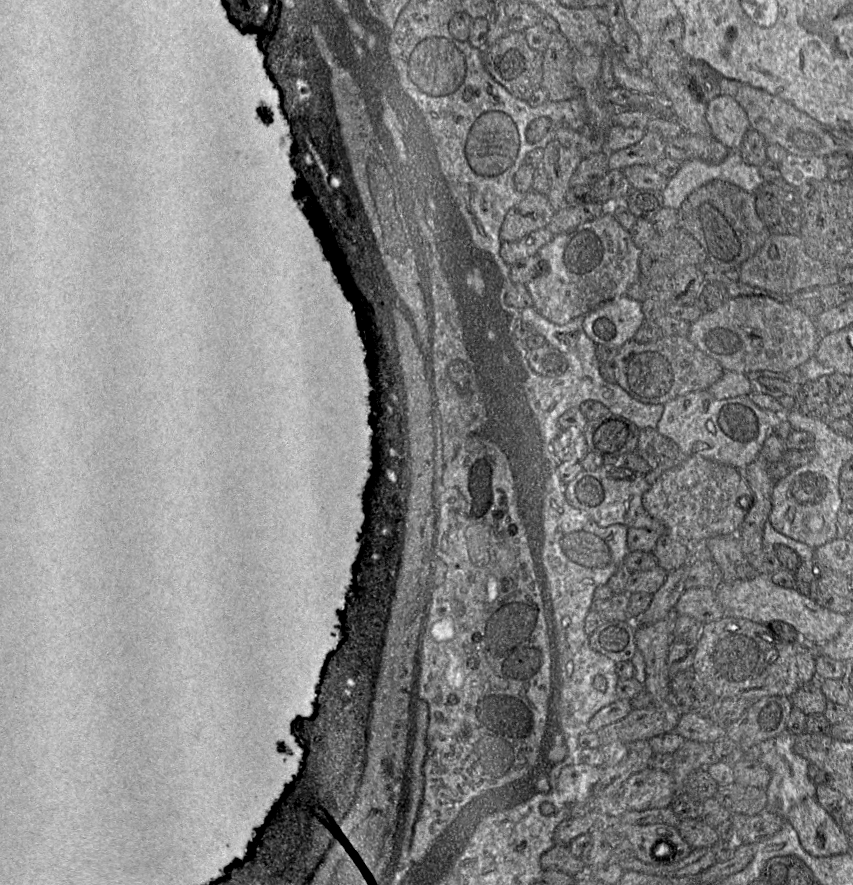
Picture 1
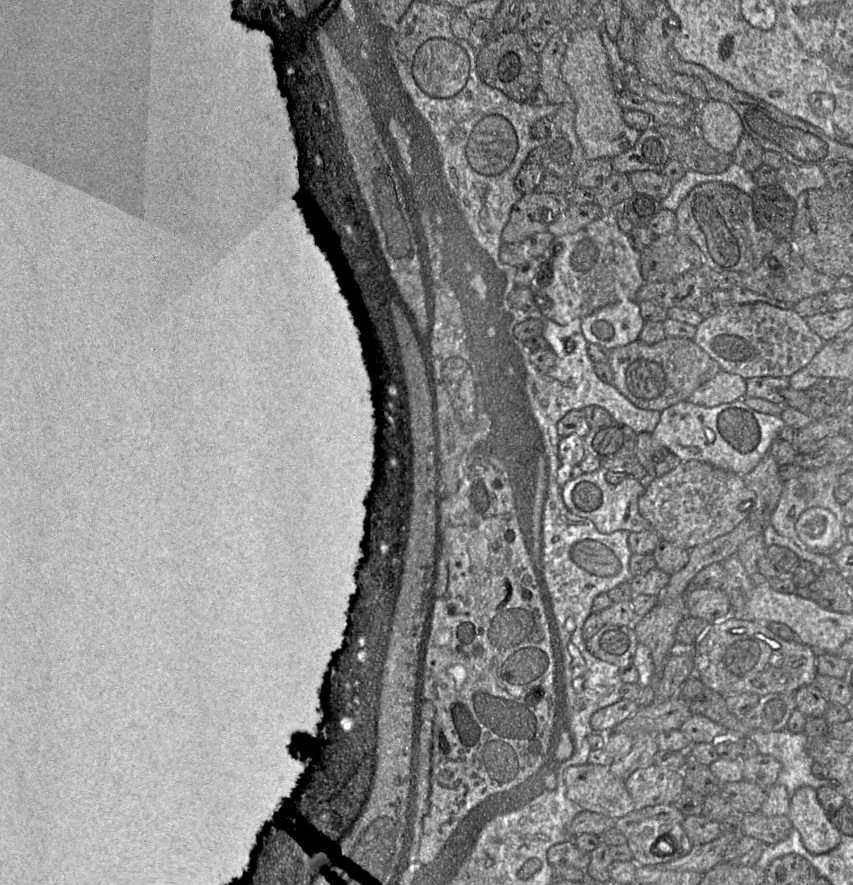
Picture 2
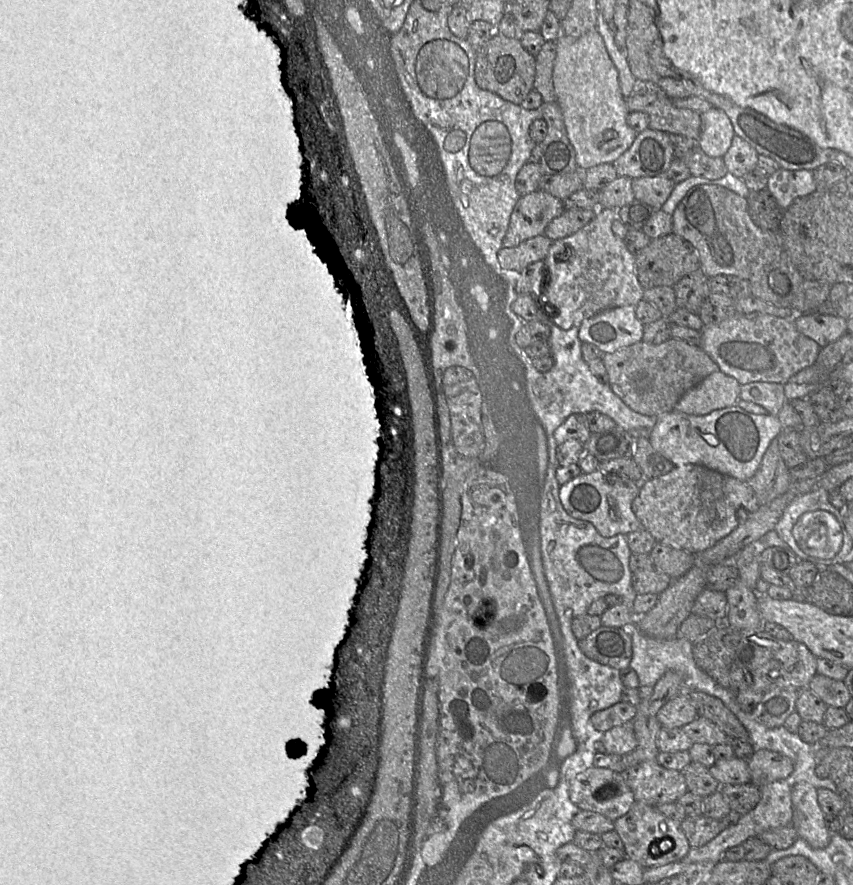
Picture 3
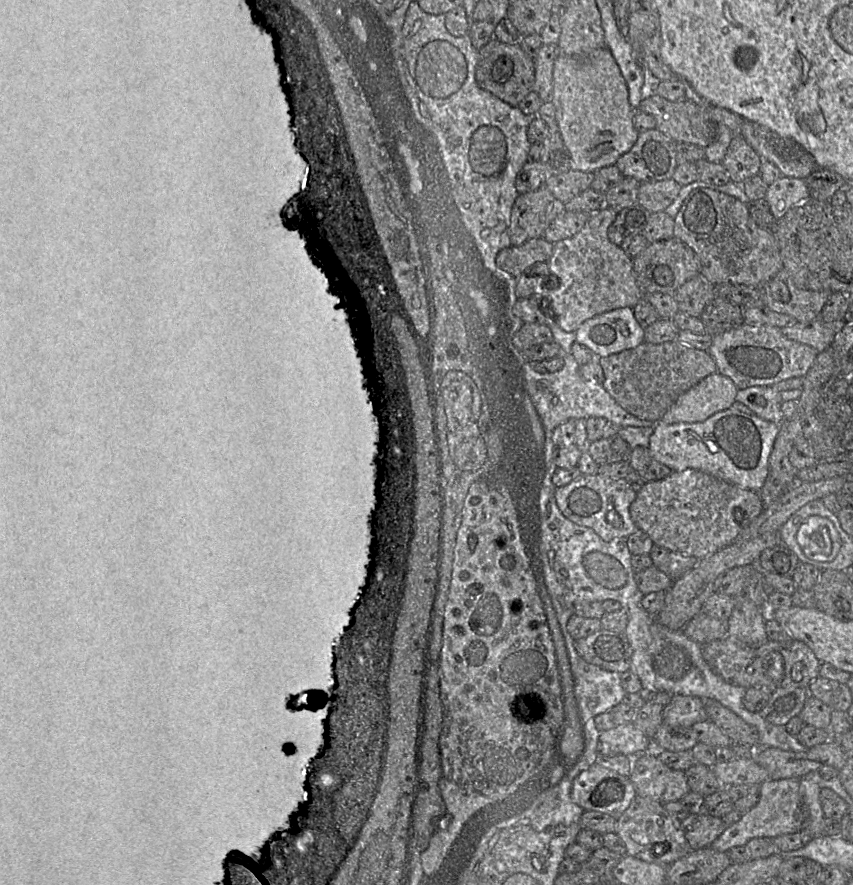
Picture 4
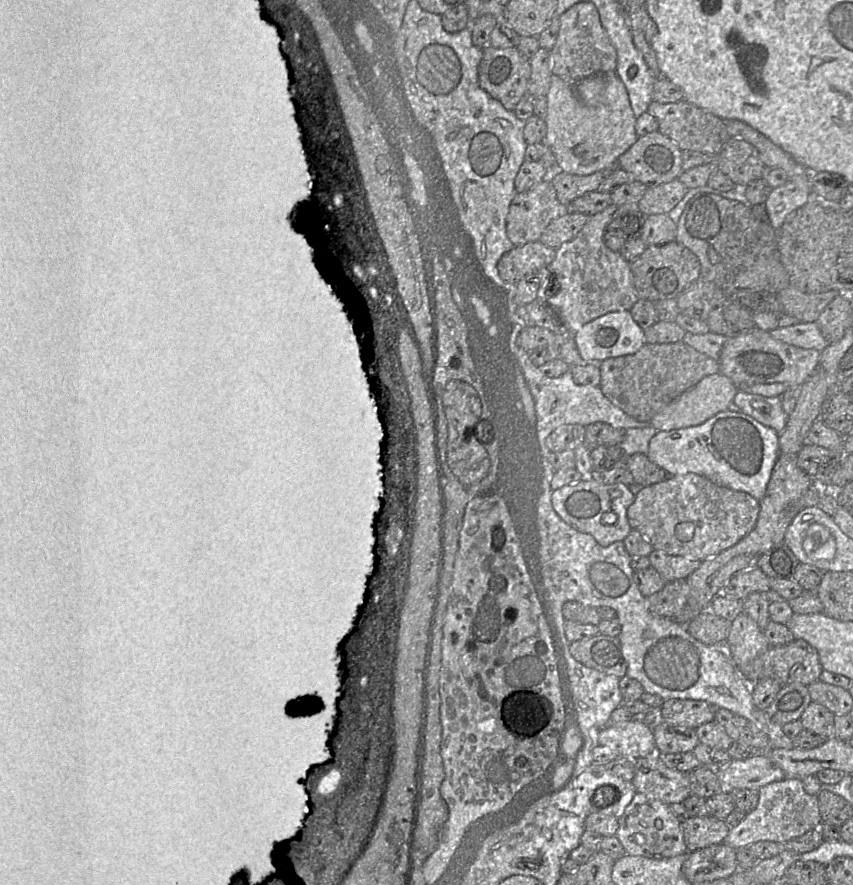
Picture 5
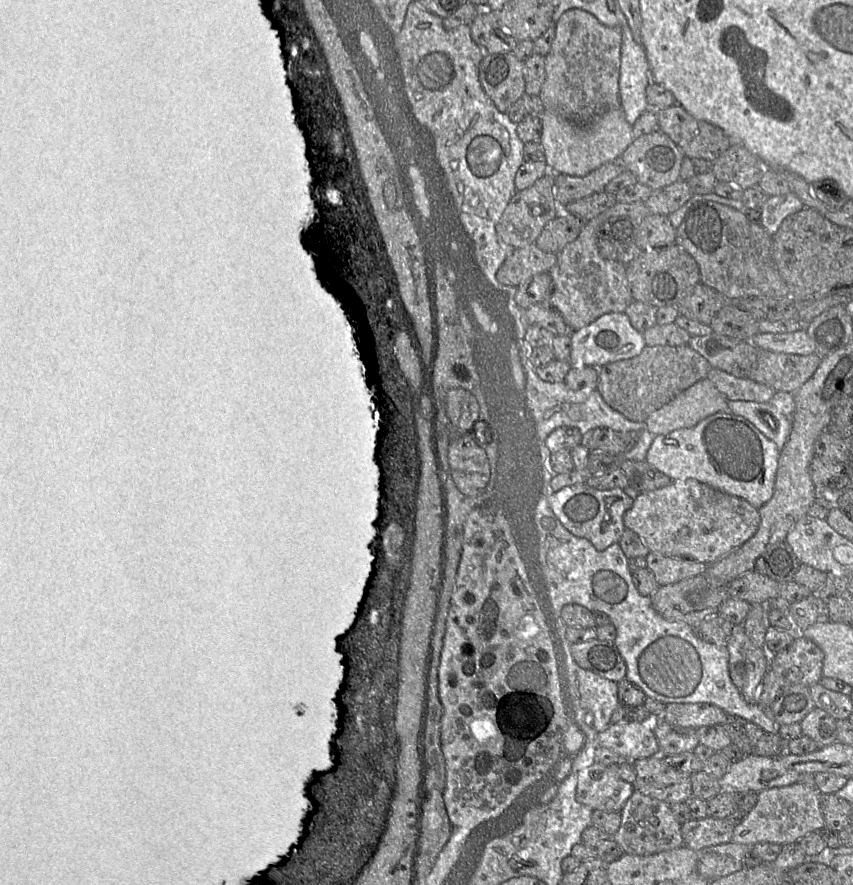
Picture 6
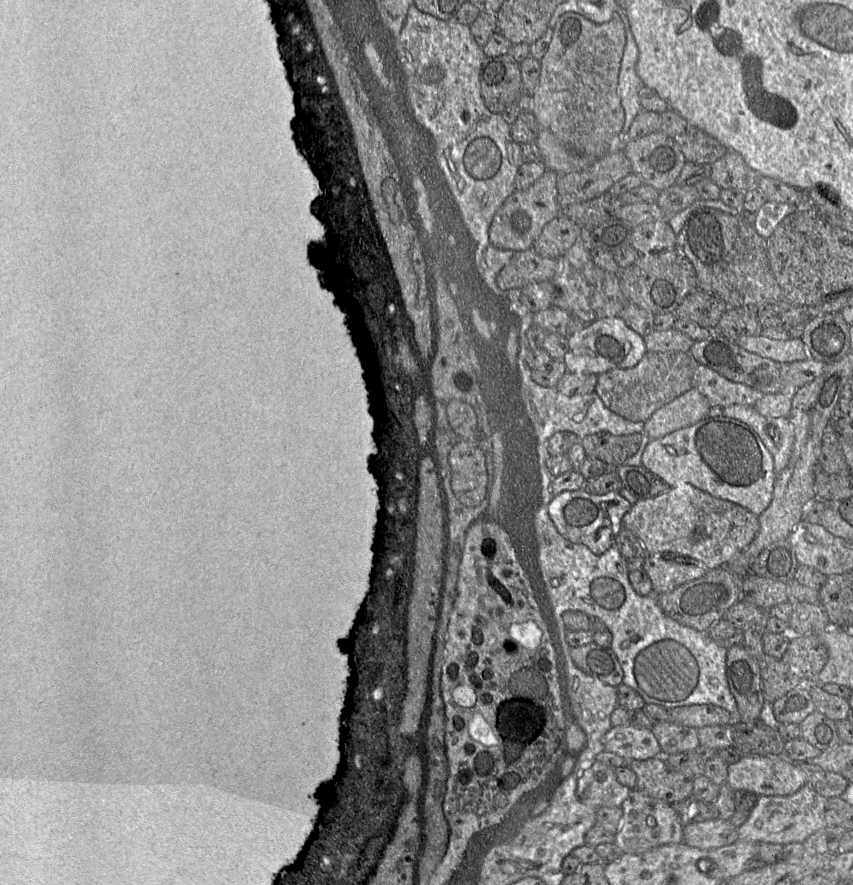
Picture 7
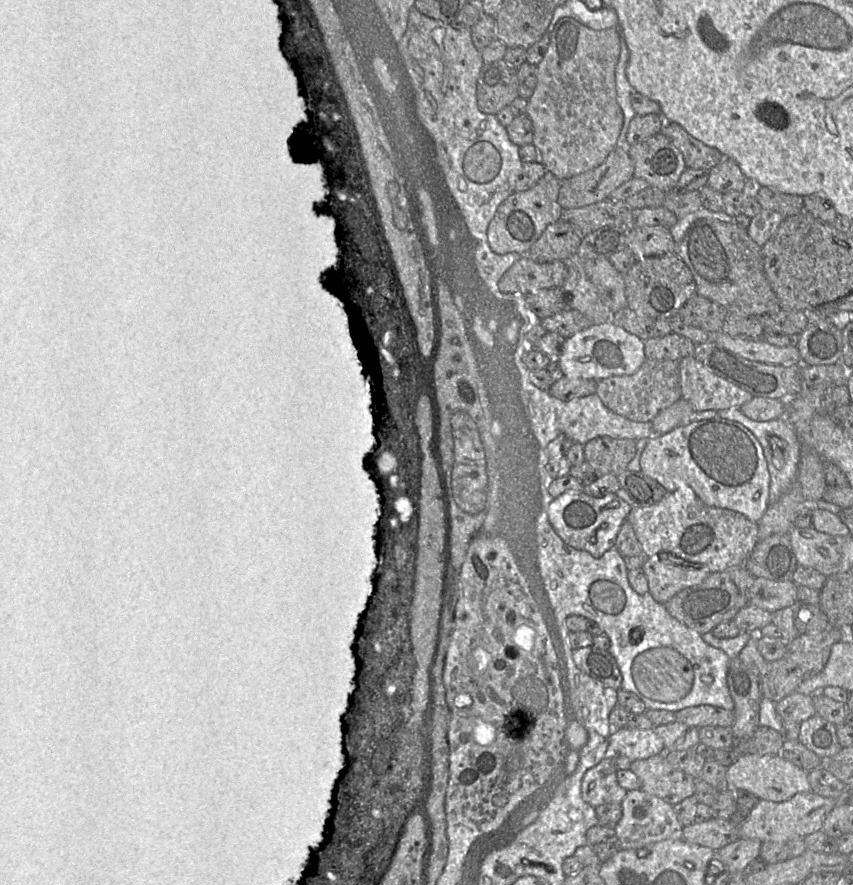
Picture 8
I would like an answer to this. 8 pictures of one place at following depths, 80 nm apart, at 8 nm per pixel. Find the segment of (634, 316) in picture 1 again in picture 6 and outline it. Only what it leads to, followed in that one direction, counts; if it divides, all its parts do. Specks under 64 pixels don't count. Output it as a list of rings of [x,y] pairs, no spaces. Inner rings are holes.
[[[624,312],[604,314],[591,324],[572,331],[570,337],[569,363],[571,367],[600,368],[609,363],[633,358],[639,355],[646,346],[643,333],[640,333],[631,325]]]

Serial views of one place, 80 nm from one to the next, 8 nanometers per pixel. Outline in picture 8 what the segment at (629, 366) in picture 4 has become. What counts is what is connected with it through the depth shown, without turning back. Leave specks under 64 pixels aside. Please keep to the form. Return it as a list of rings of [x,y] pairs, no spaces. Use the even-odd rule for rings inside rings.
[[[646,359],[631,375],[612,376],[597,382],[596,394],[611,411],[636,422],[651,422],[662,410],[681,398],[679,361]]]

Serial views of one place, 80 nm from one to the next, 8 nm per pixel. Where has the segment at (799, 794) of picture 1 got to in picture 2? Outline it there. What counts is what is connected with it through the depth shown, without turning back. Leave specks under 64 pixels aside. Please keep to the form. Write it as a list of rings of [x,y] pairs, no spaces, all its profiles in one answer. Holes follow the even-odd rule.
[[[787,728],[775,732],[754,731],[747,737],[754,741],[760,754],[769,755],[778,760],[781,764],[781,770],[777,778],[777,784],[786,788],[789,797],[801,787],[809,786],[817,790],[823,786],[829,786],[827,779],[816,778],[811,771],[814,760],[807,752],[808,738],[803,732],[793,733]]]

